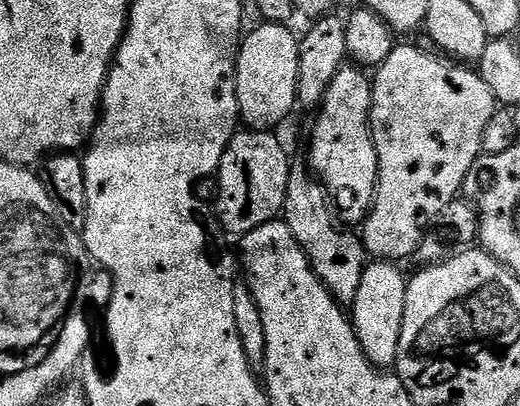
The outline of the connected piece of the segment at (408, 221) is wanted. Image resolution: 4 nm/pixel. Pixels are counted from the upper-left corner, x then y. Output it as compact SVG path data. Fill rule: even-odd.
M397 44L372 77L371 126L374 147L378 151L378 175L376 202L362 225L364 248L372 259L400 263L403 257L411 253L413 256L419 250L429 230L459 198L456 196L468 172L477 168L484 148L486 123L498 112L494 91L486 87L475 68L465 67L444 55L435 56L416 45Z

